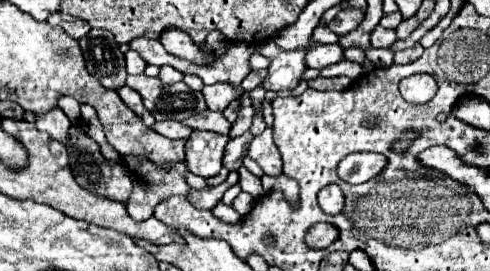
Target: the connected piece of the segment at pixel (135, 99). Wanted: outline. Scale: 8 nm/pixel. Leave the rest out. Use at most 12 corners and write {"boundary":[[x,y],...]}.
{"boundary":[[128,86],[116,90],[122,102],[142,116],[146,126],[152,126],[156,120],[142,104],[142,98],[136,90]]}

